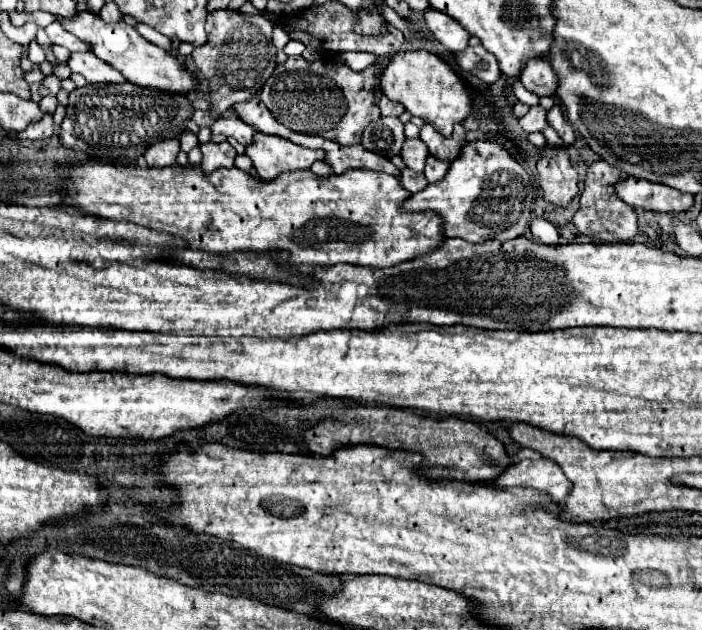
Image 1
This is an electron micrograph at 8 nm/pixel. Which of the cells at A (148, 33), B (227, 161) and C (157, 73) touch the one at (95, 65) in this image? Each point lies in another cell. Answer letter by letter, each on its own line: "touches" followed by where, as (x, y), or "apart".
A: apart
B: apart
C: touches (109, 64)

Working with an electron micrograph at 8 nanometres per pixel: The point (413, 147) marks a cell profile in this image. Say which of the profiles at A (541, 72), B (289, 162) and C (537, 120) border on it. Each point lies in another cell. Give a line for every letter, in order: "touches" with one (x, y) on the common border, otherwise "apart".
A: apart
B: apart
C: apart

